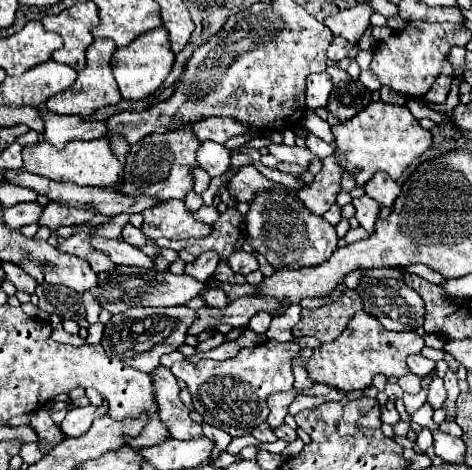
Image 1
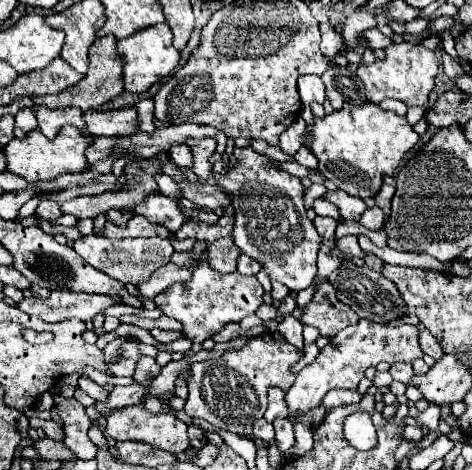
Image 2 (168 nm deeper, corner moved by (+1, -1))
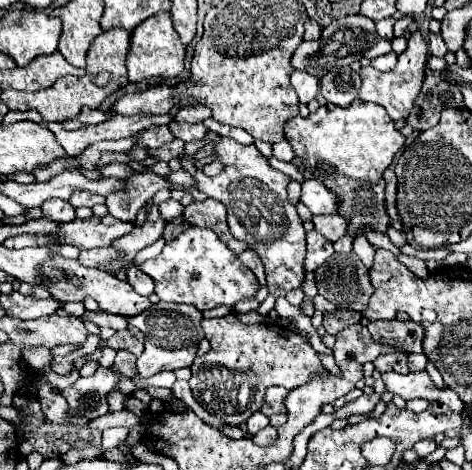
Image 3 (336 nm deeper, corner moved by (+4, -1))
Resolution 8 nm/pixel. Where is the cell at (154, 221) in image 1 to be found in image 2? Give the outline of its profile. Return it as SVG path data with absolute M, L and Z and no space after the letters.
M138 214L132 216L126 228L118 228L112 222L106 222L106 228L104 228L106 238L150 238L150 236L168 238L170 234L172 232L162 228L162 224L150 224L146 216L138 216Z

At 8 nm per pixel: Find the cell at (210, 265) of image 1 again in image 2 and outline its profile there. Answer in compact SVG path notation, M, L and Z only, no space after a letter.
M168 262L166 266L158 268L150 280L146 284L140 284L138 286L138 292L144 296L144 298L154 298L158 296L160 292L164 292L166 288L170 288L170 284L174 282L186 282L190 280L190 268L178 268L176 264Z

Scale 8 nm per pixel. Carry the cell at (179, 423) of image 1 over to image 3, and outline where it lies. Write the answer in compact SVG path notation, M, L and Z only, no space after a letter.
M117 350L117 356L115 356L115 370L127 378L133 378L137 374L137 358L129 352L129 350Z

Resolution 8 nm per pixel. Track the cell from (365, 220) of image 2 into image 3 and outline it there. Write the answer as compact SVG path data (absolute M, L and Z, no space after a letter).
M327 214L321 218L315 216L313 224L315 224L315 230L319 230L319 234L323 234L329 242L337 242L347 228L345 220L341 216L335 216L335 214Z

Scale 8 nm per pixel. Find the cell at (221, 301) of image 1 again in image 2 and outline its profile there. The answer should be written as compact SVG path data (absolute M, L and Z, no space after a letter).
M174 252L172 262L178 266L192 268L192 280L182 282L182 284L172 284L168 290L158 294L154 298L154 302L166 316L172 316L184 324L184 336L188 340L192 340L194 344L202 344L204 340L222 332L226 324L240 322L244 316L254 314L258 310L258 306L262 304L264 288L256 280L256 276L244 276L240 272L220 274L206 264L204 254L200 256L198 266L192 266L188 252L182 252L182 254Z

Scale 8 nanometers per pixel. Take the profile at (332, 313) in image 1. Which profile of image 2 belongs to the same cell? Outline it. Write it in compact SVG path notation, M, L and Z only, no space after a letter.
M330 282L318 286L314 298L302 308L302 316L300 316L302 326L314 326L318 328L320 336L326 338L336 336L336 332L340 332L350 324L356 324L358 320L360 320L358 314L350 306L338 300L336 290Z

